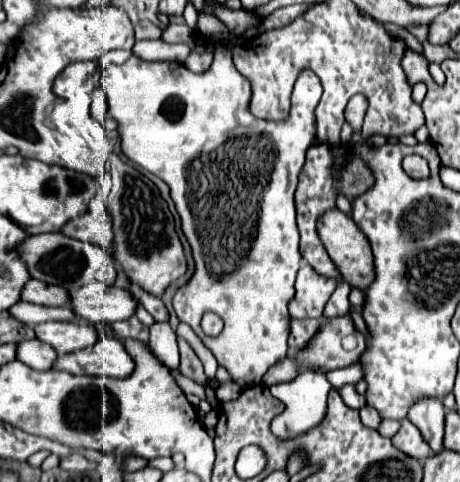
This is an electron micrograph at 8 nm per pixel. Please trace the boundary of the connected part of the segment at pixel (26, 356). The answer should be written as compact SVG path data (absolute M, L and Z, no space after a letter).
M37 338L19 342L17 350L19 350L17 360L21 360L23 364L27 364L33 370L51 370L59 358L59 354L55 352L53 346L47 346L45 342L39 342Z

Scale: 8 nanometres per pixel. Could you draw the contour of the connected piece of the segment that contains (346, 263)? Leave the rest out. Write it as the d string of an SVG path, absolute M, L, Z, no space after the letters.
M331 210L323 216L323 220L319 220L319 234L323 238L323 246L331 256L331 260L339 264L345 282L349 282L353 288L367 290L375 280L375 262L369 240L365 238L363 232L359 232L359 226L353 222L353 218L349 214L343 214L341 210Z

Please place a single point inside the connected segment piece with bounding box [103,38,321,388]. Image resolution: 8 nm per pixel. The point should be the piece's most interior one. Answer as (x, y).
(187, 128)

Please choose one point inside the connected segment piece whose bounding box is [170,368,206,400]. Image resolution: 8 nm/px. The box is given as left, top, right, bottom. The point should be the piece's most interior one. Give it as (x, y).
(188, 386)

